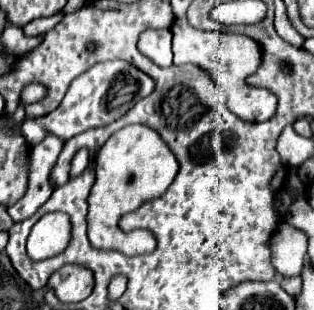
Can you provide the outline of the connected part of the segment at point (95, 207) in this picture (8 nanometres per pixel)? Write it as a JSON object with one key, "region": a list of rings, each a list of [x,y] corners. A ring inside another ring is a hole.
{"region":[[[139,124],[133,128],[131,126],[121,128],[119,132],[115,132],[99,150],[95,164],[97,164],[95,166],[97,180],[91,188],[89,214],[87,214],[89,242],[95,248],[119,250],[119,252],[125,252],[127,256],[153,252],[157,246],[157,240],[153,238],[153,234],[149,232],[127,234],[117,228],[117,222],[123,214],[137,210],[145,200],[157,198],[169,188],[169,182],[173,182],[179,170],[179,164],[173,152],[165,146],[165,142],[157,132]]]}

